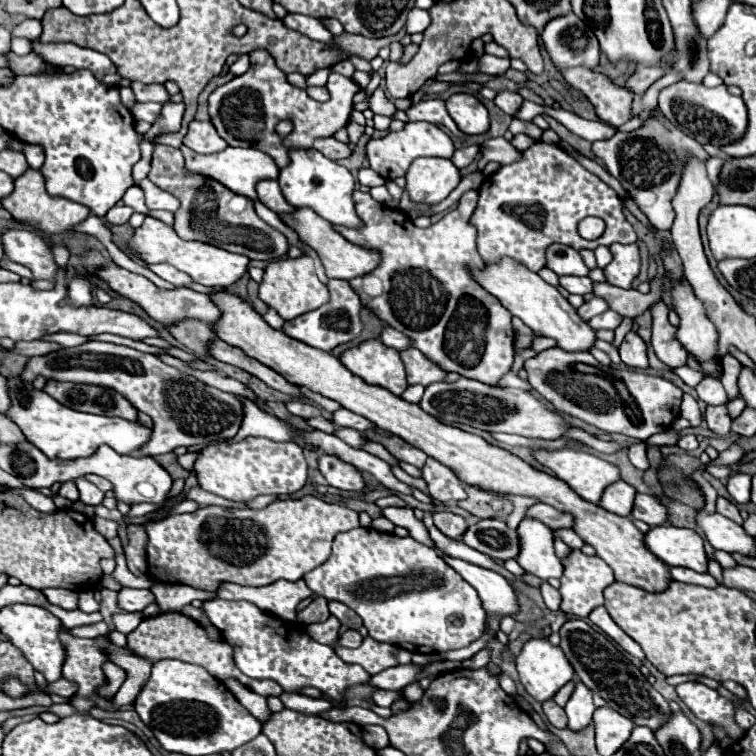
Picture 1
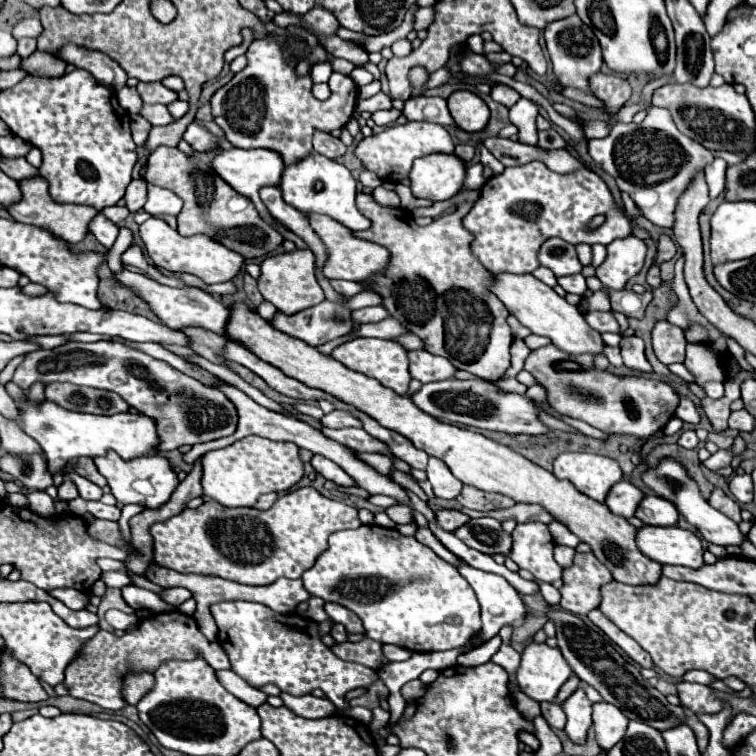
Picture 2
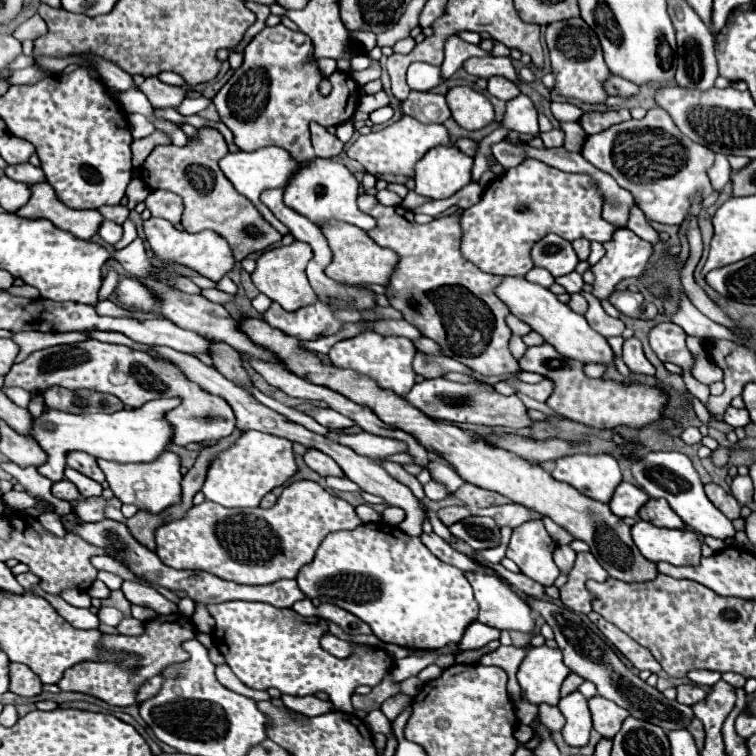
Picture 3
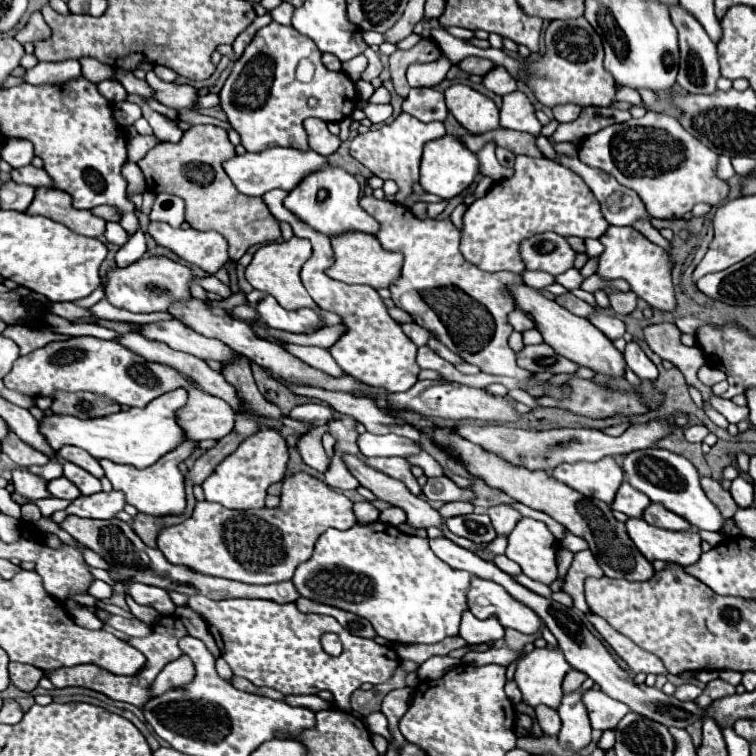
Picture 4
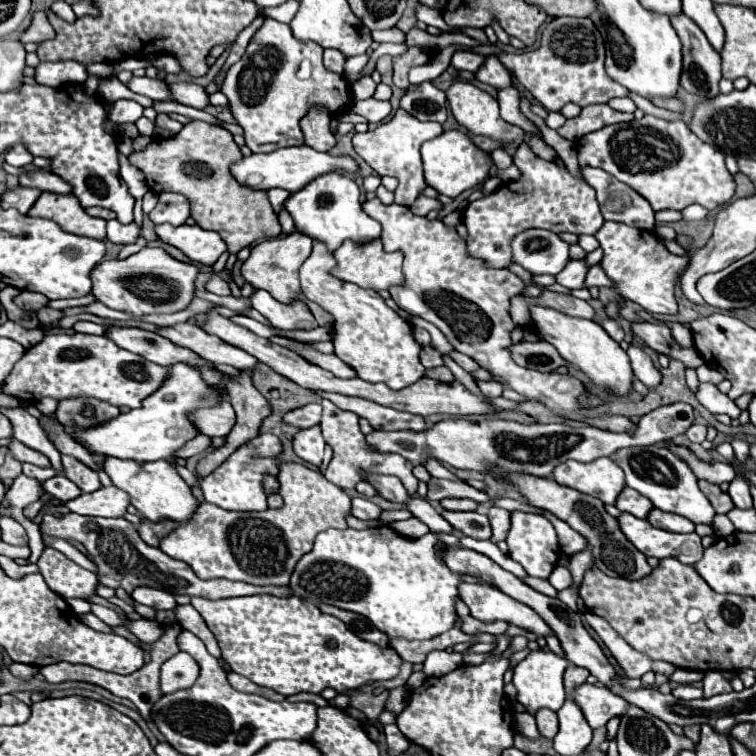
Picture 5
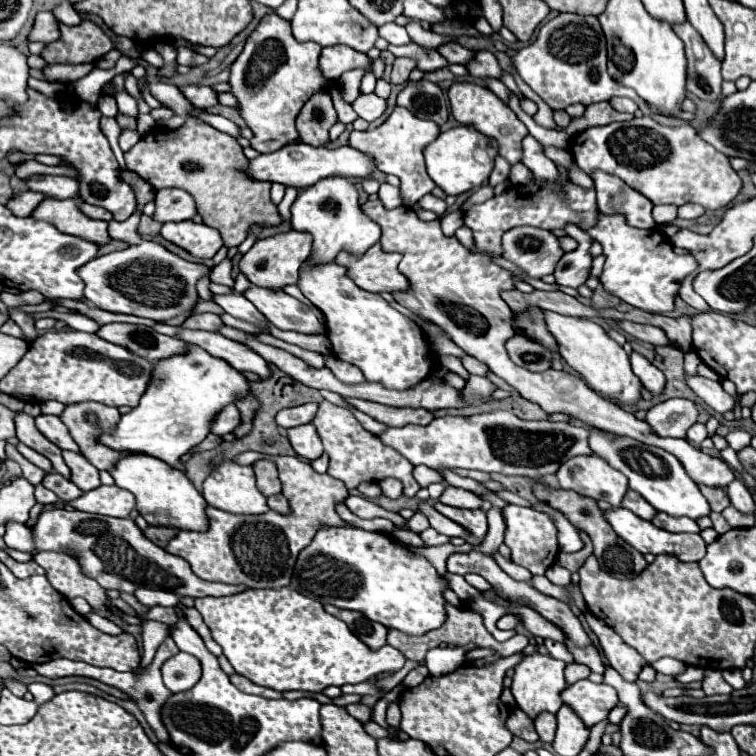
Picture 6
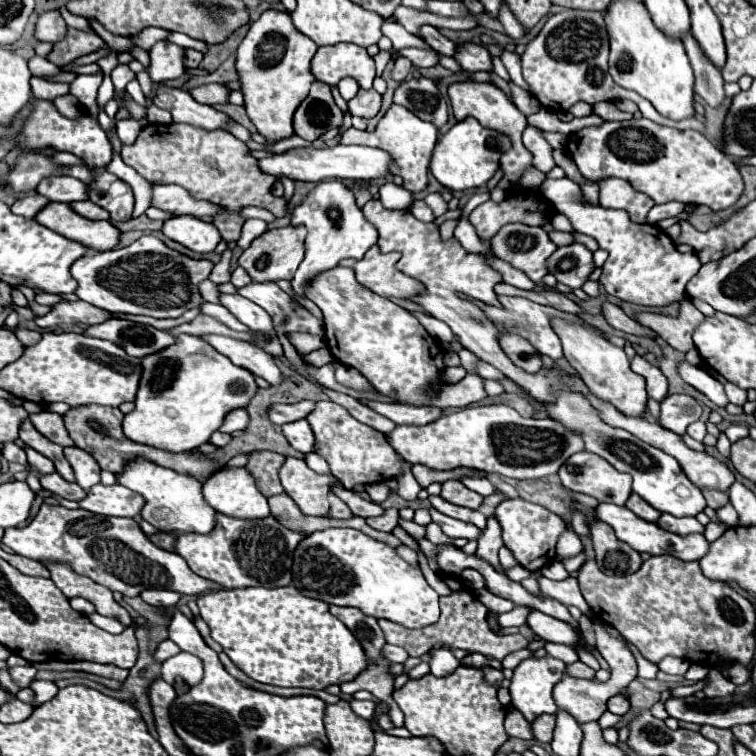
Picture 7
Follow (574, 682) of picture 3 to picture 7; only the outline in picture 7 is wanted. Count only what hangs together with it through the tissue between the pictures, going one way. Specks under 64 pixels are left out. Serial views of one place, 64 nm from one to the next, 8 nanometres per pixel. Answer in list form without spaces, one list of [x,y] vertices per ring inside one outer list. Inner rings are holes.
[[[574,662],[574,664],[570,664],[568,668],[566,668],[566,674],[572,674],[572,676],[576,676],[576,678],[594,678],[594,670],[590,668],[590,666],[586,666],[584,662]]]

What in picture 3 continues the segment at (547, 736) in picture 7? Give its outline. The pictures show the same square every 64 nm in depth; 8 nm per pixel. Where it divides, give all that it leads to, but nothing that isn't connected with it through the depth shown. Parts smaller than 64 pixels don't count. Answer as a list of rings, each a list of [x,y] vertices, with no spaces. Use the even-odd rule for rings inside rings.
[[[540,704],[538,706],[538,720],[550,732],[560,732],[562,726],[564,726],[564,716],[560,714],[560,710],[556,706],[548,706],[548,704]]]

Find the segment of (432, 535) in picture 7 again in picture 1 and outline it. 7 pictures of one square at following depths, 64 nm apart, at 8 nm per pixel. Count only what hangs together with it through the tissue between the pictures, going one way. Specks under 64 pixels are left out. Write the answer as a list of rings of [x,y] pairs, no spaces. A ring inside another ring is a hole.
[[[362,526],[350,532],[340,532],[332,542],[330,558],[308,572],[304,580],[316,596],[338,600],[352,608],[364,620],[364,626],[374,640],[396,644],[410,652],[434,654],[464,648],[480,638],[484,630],[486,616],[476,590],[466,580],[460,580],[454,568],[448,566],[434,548],[424,546],[410,536],[400,538],[396,534],[386,534]]]

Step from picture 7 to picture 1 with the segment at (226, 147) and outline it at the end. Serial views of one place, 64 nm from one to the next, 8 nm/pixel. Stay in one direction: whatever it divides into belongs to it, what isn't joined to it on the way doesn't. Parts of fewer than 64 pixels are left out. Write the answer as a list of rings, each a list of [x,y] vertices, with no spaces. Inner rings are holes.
[[[158,144],[154,148],[148,180],[154,182],[156,186],[160,186],[162,190],[178,196],[178,200],[182,202],[180,210],[174,214],[176,216],[174,230],[178,232],[180,238],[204,240],[204,242],[216,244],[228,252],[244,254],[252,260],[272,262],[272,260],[278,260],[280,256],[286,256],[286,252],[288,252],[286,236],[282,232],[274,230],[272,226],[268,226],[262,218],[258,218],[258,214],[254,210],[254,202],[244,196],[234,194],[232,190],[228,190],[224,184],[220,184],[216,180],[210,180],[202,174],[188,172],[188,168],[184,166],[182,152],[178,148],[170,148],[170,146],[162,146],[162,144]]]

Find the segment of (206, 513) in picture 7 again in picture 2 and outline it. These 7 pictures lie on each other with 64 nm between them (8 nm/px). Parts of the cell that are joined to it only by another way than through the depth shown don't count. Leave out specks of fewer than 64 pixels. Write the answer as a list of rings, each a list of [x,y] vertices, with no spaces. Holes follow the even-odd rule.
[[[108,454],[94,458],[94,464],[98,472],[108,480],[108,486],[120,504],[140,504],[144,508],[156,510],[170,500],[172,492],[178,486],[178,474],[174,472],[170,460],[162,454],[146,456],[140,460],[126,460],[126,462],[120,460],[120,456],[116,454]]]

